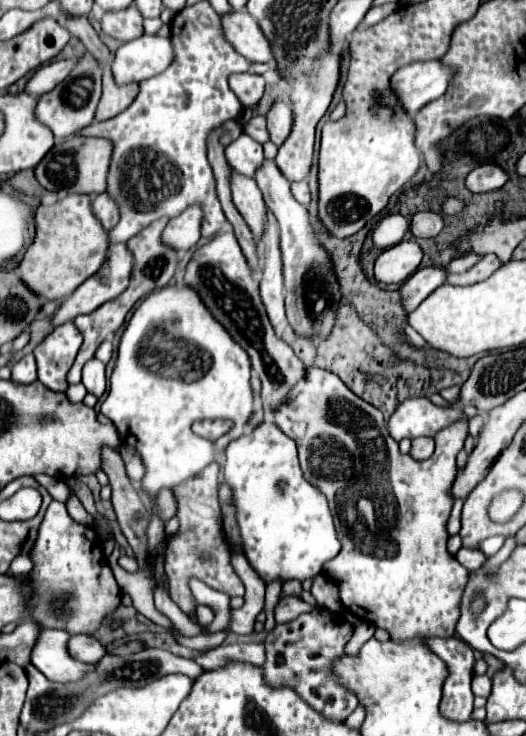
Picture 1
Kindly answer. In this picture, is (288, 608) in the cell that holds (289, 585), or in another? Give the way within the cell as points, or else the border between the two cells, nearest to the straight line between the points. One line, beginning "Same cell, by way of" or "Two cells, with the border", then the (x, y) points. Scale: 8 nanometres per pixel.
Two cells, with the border (281, 599), (284, 599), (285, 597), (296, 597), (300, 599)

